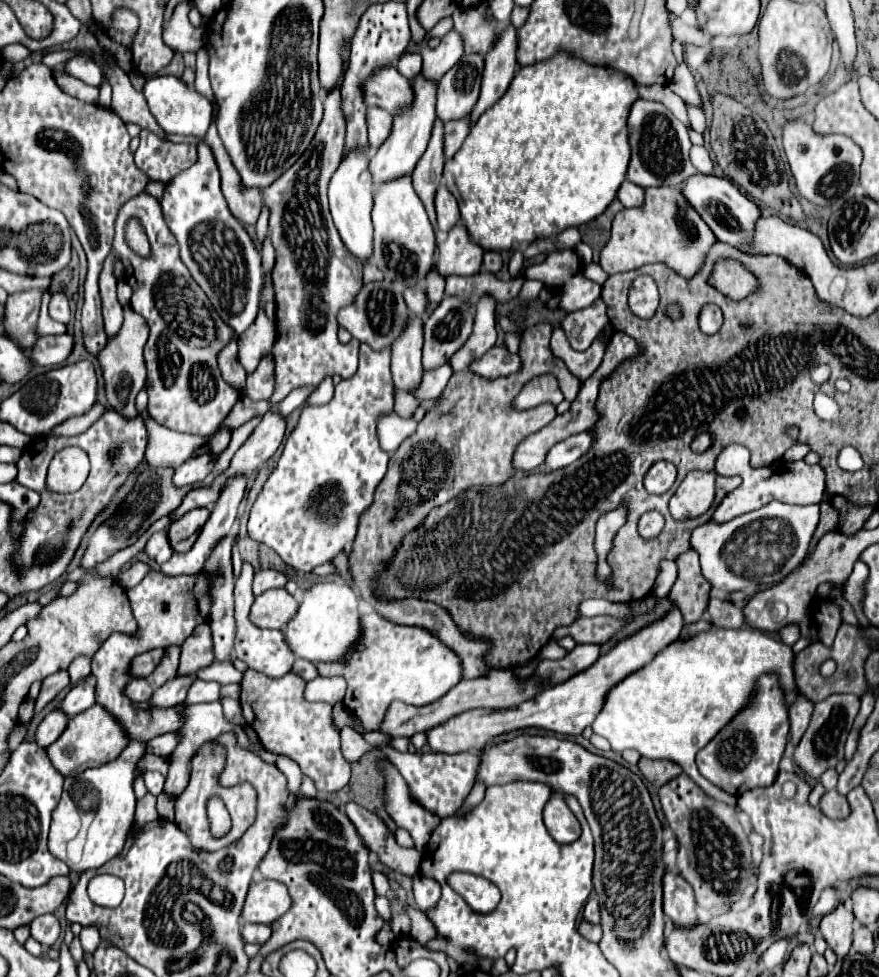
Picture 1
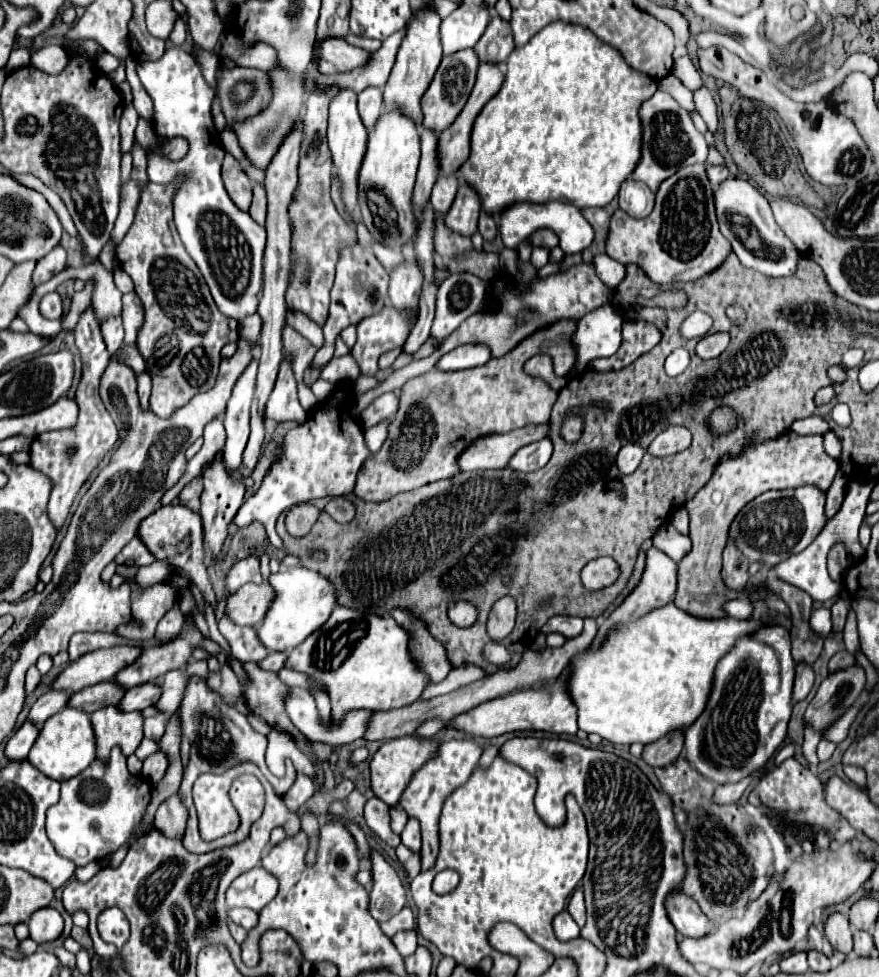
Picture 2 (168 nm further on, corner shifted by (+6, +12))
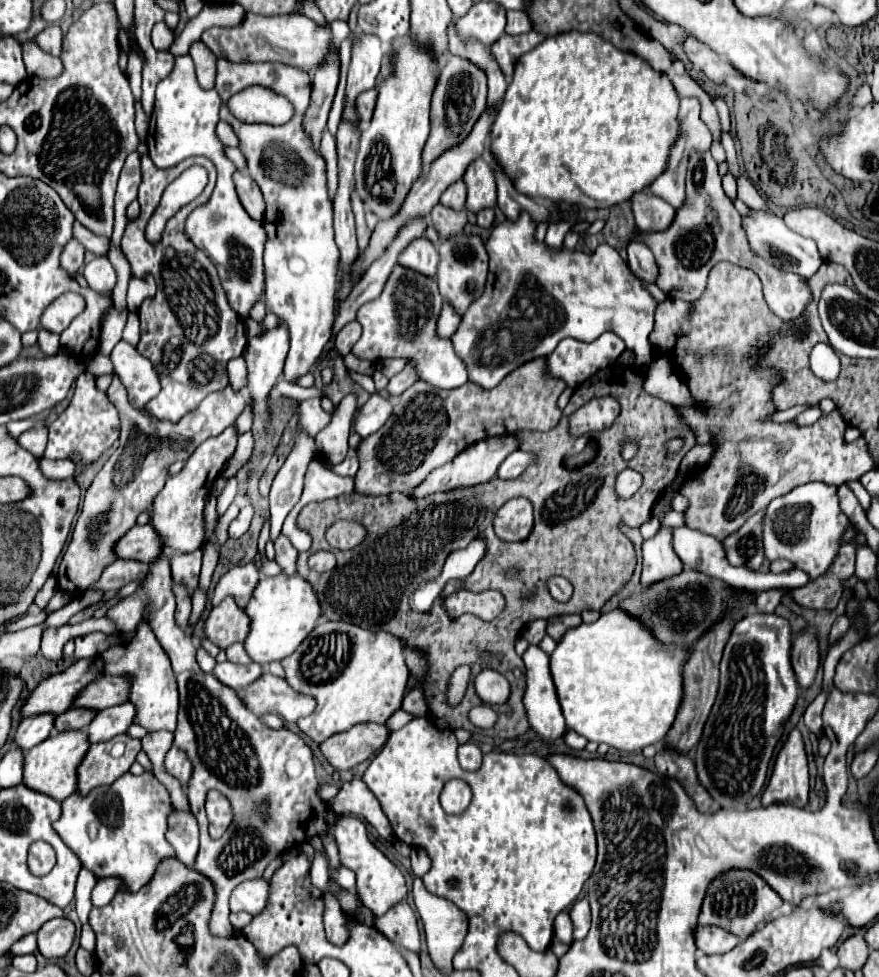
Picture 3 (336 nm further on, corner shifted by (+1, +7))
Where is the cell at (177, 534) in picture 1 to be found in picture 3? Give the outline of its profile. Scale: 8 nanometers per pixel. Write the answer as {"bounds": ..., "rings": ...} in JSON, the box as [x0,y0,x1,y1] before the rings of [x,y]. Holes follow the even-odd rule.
{"bounds":[116,523,166,565],"rings":[[[146,523],[146,525],[136,525],[132,527],[120,541],[116,547],[116,555],[120,559],[136,559],[136,561],[144,561],[148,565],[152,565],[162,551],[166,549],[162,537],[158,535],[158,531]]]}

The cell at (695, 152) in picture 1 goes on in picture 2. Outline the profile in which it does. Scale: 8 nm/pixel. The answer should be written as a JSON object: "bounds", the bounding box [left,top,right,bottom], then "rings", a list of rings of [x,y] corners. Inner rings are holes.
{"bounds":[705,166,729,186],"rings":[[[705,166],[705,168],[713,186],[719,186],[725,178],[729,178],[729,170],[725,166]]]}

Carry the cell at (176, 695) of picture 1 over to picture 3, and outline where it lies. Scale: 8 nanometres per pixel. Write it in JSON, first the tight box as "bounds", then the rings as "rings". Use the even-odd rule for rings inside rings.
{"bounds":[88,701,136,743],"rings":[[[126,701],[122,705],[114,705],[108,709],[98,711],[94,721],[88,725],[88,739],[92,743],[108,741],[120,733],[126,733],[136,717],[134,703]]]}

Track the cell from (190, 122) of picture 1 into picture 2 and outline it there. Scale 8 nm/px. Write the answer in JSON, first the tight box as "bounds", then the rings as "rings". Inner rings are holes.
{"bounds":[137,46,265,322],"rings":[[[179,46],[167,50],[161,60],[137,64],[137,74],[153,100],[153,130],[157,132],[157,140],[171,140],[181,136],[189,144],[189,152],[175,162],[165,154],[151,152],[147,156],[147,176],[151,182],[169,184],[177,174],[189,174],[189,182],[181,184],[173,200],[175,226],[185,244],[185,250],[203,272],[217,308],[225,316],[241,322],[243,318],[257,312],[257,296],[263,284],[261,264],[265,250],[265,228],[259,226],[249,216],[249,212],[239,210],[223,186],[221,164],[225,150],[211,118],[215,92],[203,80],[193,56],[185,50],[179,50]]]}

